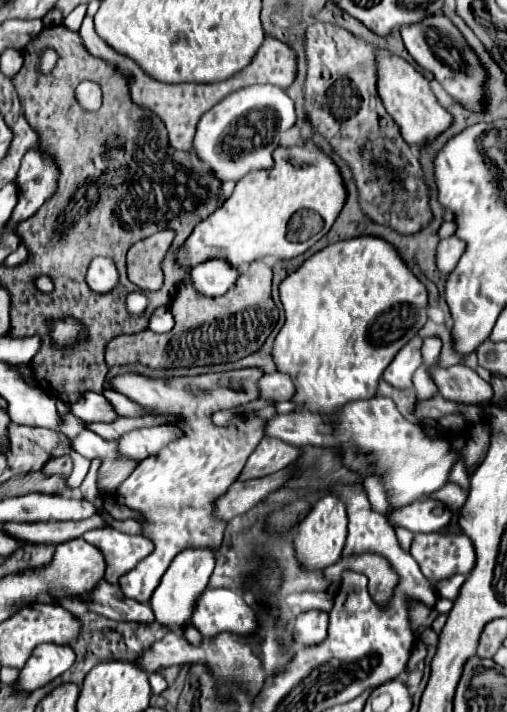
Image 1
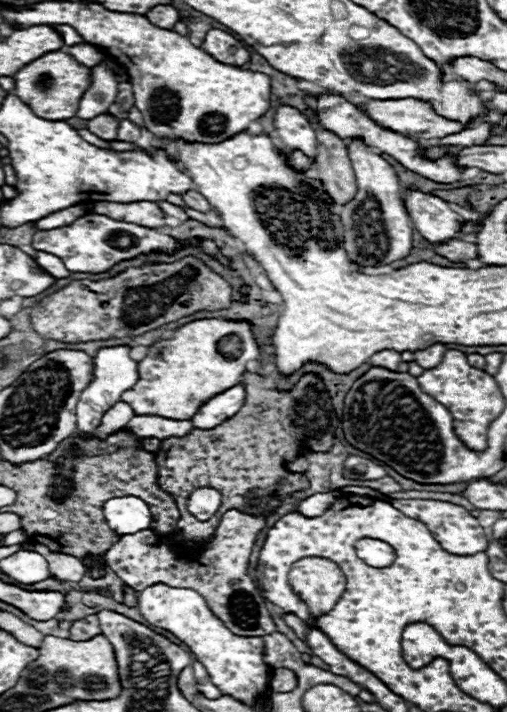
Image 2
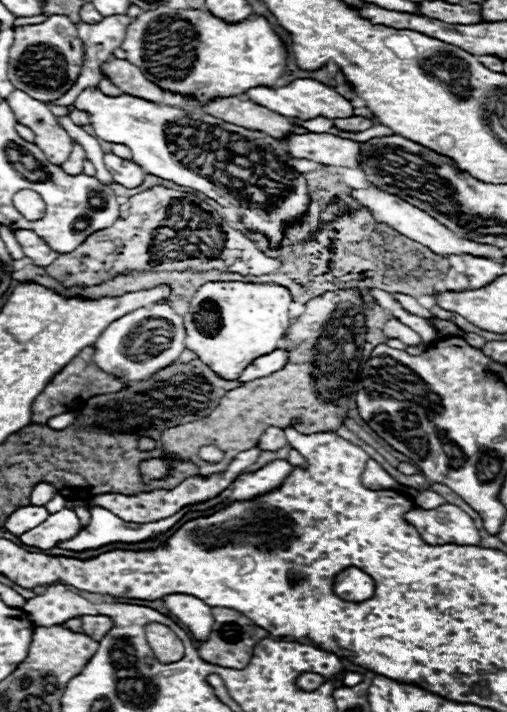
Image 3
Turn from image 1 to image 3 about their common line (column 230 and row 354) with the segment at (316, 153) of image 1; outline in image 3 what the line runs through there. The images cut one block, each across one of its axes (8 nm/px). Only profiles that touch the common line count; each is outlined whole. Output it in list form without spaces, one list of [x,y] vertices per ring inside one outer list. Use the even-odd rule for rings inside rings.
[[[208,282],[194,294],[190,310],[184,314],[186,348],[224,380],[236,380],[252,360],[278,348],[290,326],[290,302],[290,292],[274,284]]]

